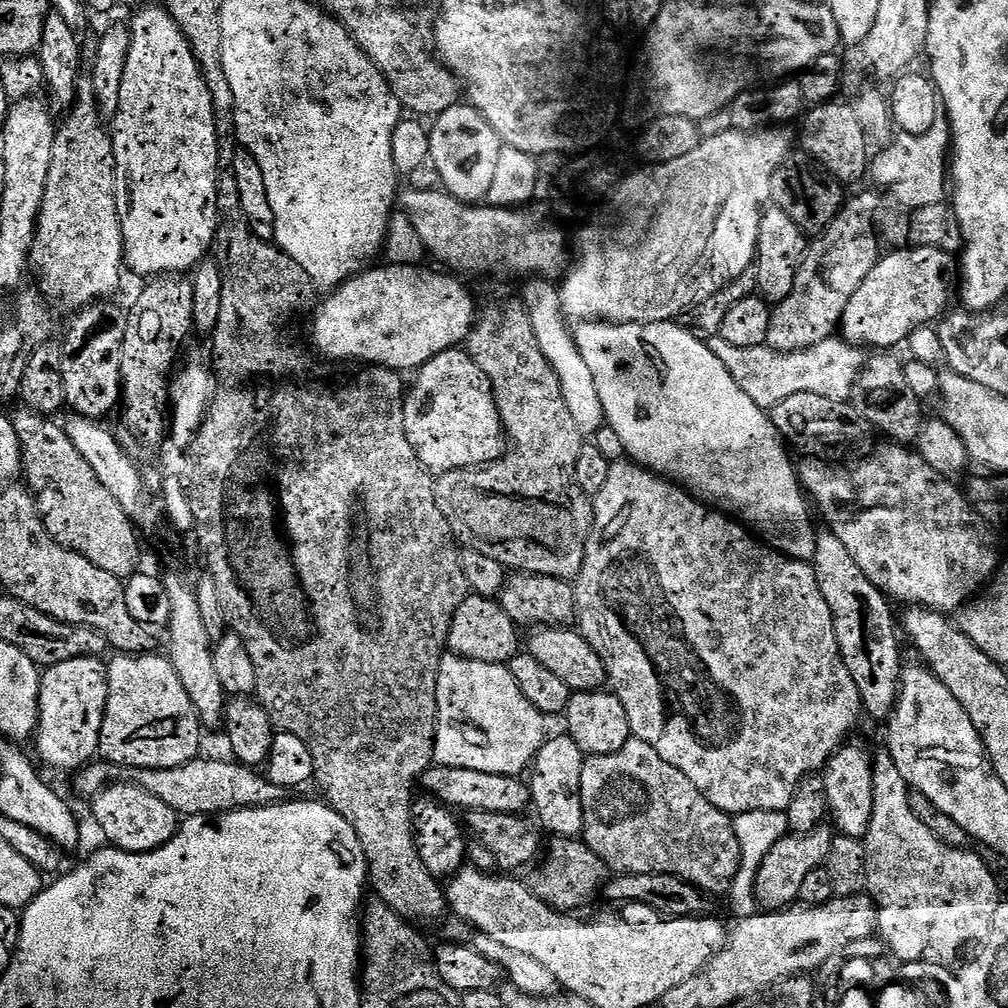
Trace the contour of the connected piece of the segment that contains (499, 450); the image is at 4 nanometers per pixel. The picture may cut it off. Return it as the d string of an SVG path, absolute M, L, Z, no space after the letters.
M463 347L451 348L430 358L421 368L415 369L414 376L416 381L410 384L404 397L404 429L410 446L414 446L414 454L424 468L433 474L453 472L459 468L491 464L504 455L504 424L492 396L492 383Z

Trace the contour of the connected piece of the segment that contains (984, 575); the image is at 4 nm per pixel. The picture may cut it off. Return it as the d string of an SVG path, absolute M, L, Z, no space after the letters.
M888 446L892 448L880 448L877 450L876 453L873 454L873 456L868 456L865 458L864 461L861 462L860 465L857 466L856 469L853 470L852 473L848 473L846 469L840 468L844 466L837 466L835 463L822 460L819 458L808 458L805 459L803 462L804 465L799 465L798 468L798 479L800 482L800 487L803 489L803 491L806 493L807 499L811 501L813 505L816 504L818 507L820 507L820 512L822 515L824 515L824 520L827 525L827 527L833 532L835 536L838 538L842 538L842 546L846 546L846 550L850 552L850 558L854 558L854 562L858 564L862 568L862 574L866 574L866 578L870 578L870 582L874 582L874 586L878 589L880 589L881 592L884 593L885 596L891 598L893 601L901 600L904 604L912 604L911 606L919 606L921 608L935 608L937 612L942 612L945 614L952 614L955 613L957 610L964 607L965 604L967 604L968 601L972 600L973 597L977 595L991 581L994 573L997 570L998 567L998 557L996 558L996 544L994 541L992 541L992 532L993 529L989 527L989 525L983 520L979 514L977 514L976 509L972 507L971 504L968 503L968 497L965 495L963 491L960 492L958 489L956 489L957 485L953 483L953 481L945 480L944 477L938 475L936 471L932 469L932 467L924 461L919 454L919 451L916 450L909 450L907 447L904 446Z

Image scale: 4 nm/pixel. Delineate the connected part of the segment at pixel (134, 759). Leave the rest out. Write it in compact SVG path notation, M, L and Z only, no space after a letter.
M158 652L119 653L113 657L107 663L108 694L99 735L99 755L111 765L118 768L126 766L129 770L149 766L172 769L199 757L200 740L204 734L200 716L179 681L171 660L161 653L158 655Z

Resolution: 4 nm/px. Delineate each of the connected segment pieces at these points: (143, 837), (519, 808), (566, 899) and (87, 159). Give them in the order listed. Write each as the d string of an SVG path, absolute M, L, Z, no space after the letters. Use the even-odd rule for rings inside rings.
M134 782L111 783L97 796L91 797L90 804L92 816L96 819L101 834L108 839L105 841L113 848L122 849L123 852L153 852L166 842L170 842L178 827L177 812L166 806L166 802L154 798L150 790L142 790L142 786Z
M433 766L420 777L419 787L424 787L429 797L447 804L453 810L468 812L489 812L490 814L527 813L532 802L532 790L527 783L520 781L519 775L488 774L477 770L451 769L450 766Z
M556 838L553 844L546 848L543 857L544 868L533 867L532 877L527 877L526 883L532 893L542 902L546 902L557 912L575 913L576 908L584 908L595 896L601 895L602 889L610 879L610 870L594 850L580 838ZM548 852L548 857L547 856Z
M80 78L78 80L76 86L76 100L71 106L70 115L68 117L70 117L69 120L66 121L64 125L61 123L56 129L53 153L50 157L49 173L46 177L45 194L42 195L40 215L36 219L36 231L32 240L30 268L32 272L33 270L36 271L36 280L40 283L38 292L45 301L51 302L52 304L54 302L60 308L75 310L84 304L94 304L97 301L103 301L105 298L111 297L111 292L120 284L120 268L123 269L125 263L124 239L122 238L120 219L118 218L118 206L116 205L116 163L114 162L114 154L112 153L112 138L109 129L106 127L105 121L100 115L99 109L96 107L94 88L88 78Z

